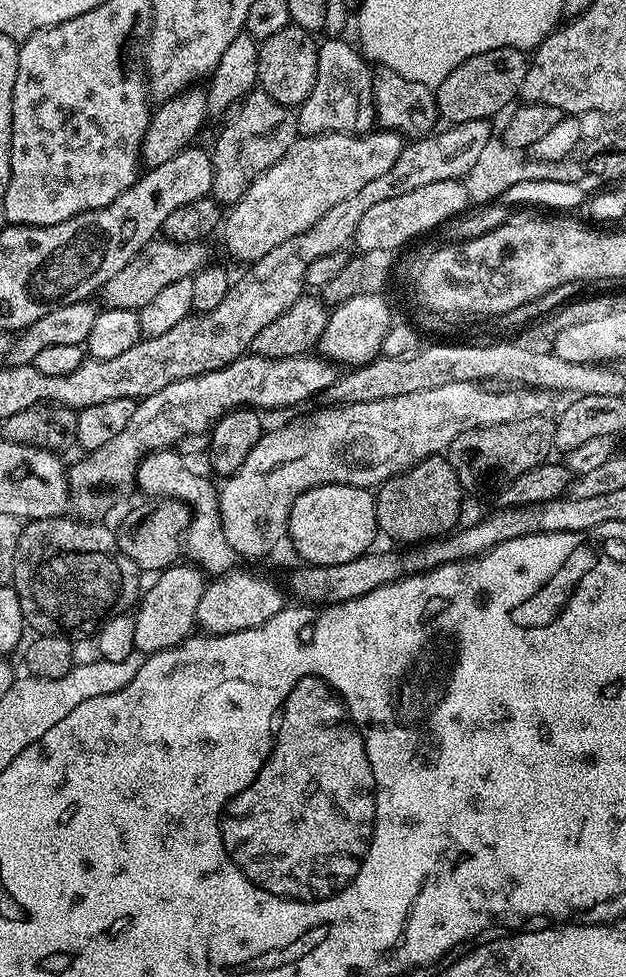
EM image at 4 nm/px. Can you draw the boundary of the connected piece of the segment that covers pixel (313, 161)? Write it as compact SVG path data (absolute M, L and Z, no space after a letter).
M373 130L363 134L351 132L327 132L321 136L300 136L297 138L280 161L265 170L242 194L240 201L231 205L222 224L224 240L228 248L243 262L251 262L270 254L274 246L282 246L286 238L294 238L294 234L302 234L302 230L310 230L330 206L338 206L342 198L350 198L357 190L362 190L366 182L386 174L394 162L398 162L398 154L404 148L405 137L396 132Z

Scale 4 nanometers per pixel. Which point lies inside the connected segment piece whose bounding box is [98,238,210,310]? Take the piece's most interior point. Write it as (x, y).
(161, 261)

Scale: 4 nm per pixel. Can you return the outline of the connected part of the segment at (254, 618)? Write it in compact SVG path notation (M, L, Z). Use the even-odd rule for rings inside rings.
M237 566L232 571L223 572L211 582L205 583L204 593L198 603L196 624L201 633L228 636L232 632L262 626L285 606L283 590L270 577L259 576L256 572L247 572L243 566Z

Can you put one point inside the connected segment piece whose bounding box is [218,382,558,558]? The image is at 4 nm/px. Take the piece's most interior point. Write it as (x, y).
(364, 444)

